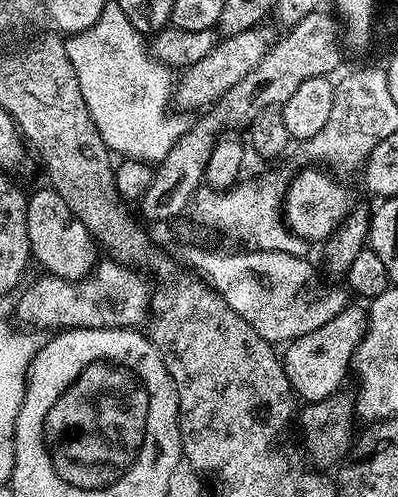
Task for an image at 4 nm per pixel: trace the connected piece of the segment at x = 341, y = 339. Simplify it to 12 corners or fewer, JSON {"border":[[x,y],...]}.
{"border":[[348,305],[282,352],[304,404],[340,390],[367,332],[368,312]]}

